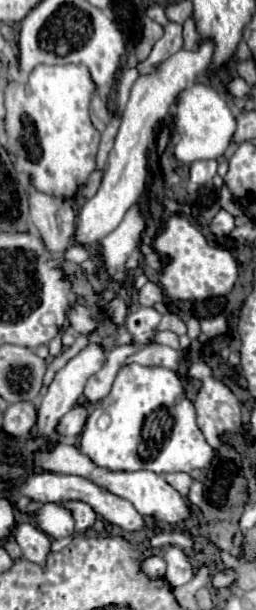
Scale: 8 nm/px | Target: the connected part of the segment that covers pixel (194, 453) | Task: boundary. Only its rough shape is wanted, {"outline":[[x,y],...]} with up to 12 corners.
{"outline":[[123,365],[79,449],[113,471],[191,473],[213,447],[181,377]]}

